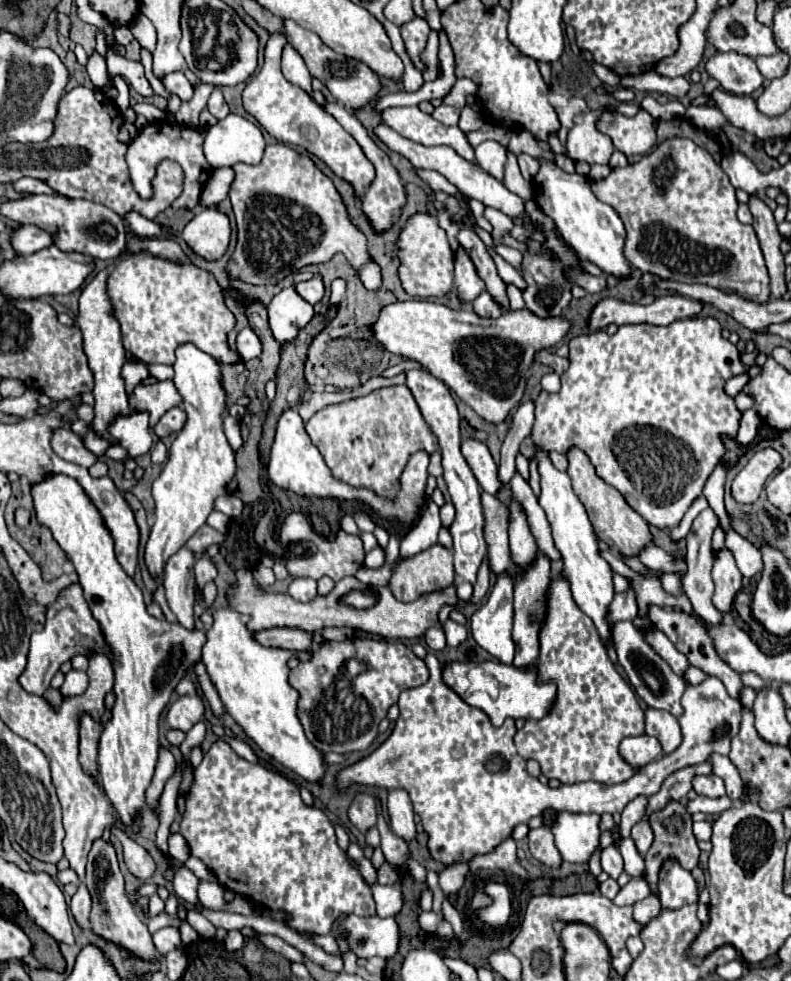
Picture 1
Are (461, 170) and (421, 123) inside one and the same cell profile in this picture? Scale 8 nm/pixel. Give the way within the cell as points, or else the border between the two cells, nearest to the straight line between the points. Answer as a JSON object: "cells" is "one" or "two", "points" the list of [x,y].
{"cells":"two","points":[[395,131],[405,137],[405,139],[410,139],[421,145],[451,147],[451,149],[455,150],[455,153],[479,166]]}

